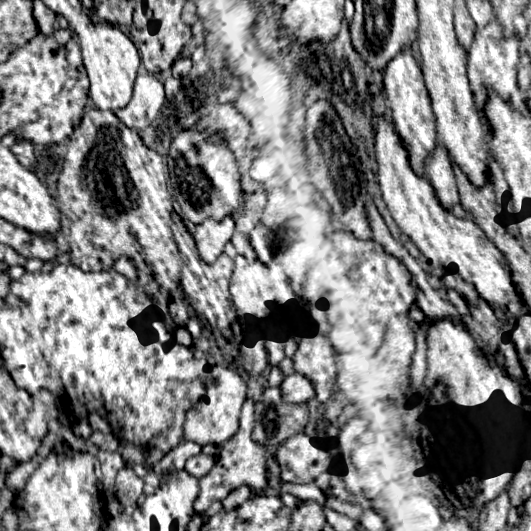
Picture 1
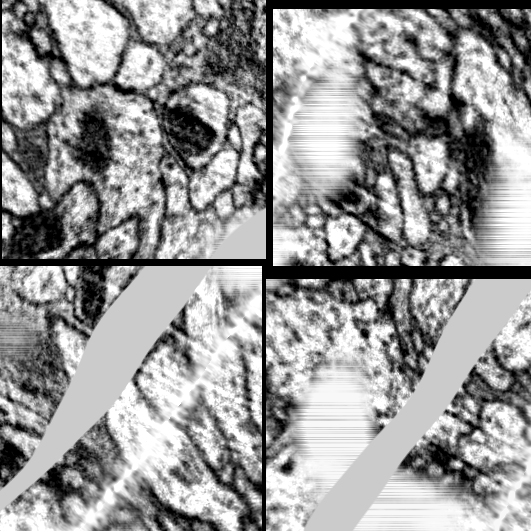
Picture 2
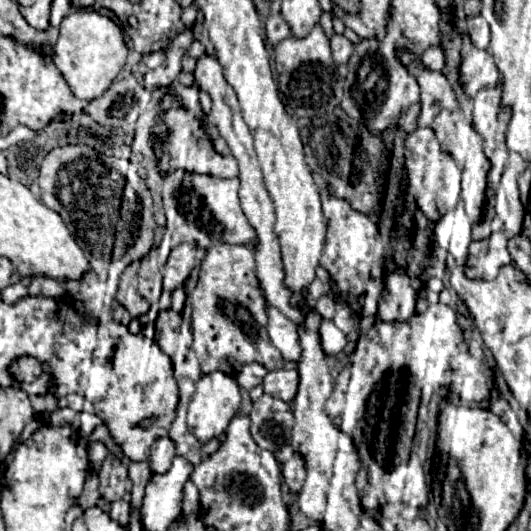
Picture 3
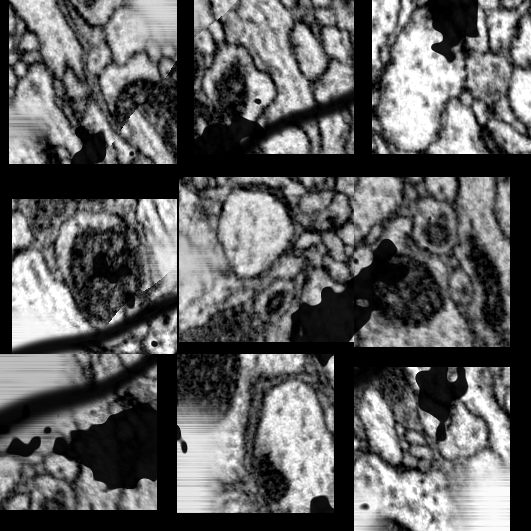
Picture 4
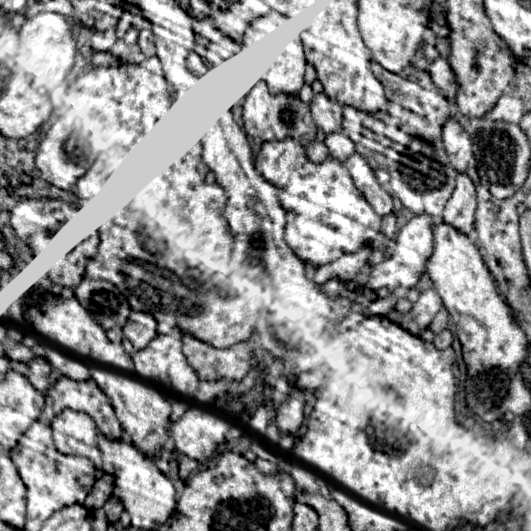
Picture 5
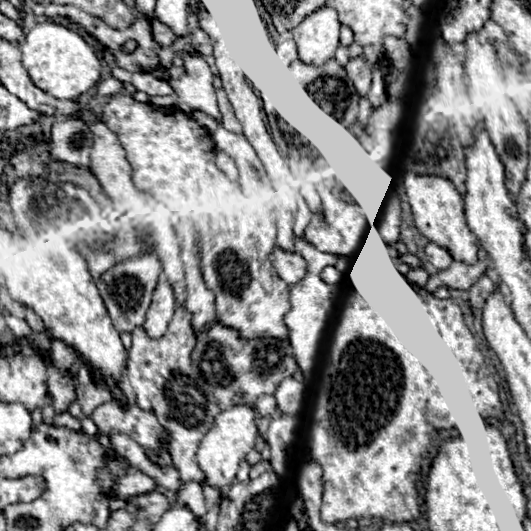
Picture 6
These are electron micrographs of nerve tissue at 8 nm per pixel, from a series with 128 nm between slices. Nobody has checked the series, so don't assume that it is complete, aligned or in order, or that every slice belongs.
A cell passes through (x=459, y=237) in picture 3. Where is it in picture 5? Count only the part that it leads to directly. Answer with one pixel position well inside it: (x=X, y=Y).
(x=428, y=306)

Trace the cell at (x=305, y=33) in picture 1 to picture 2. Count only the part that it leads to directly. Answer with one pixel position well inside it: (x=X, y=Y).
(x=44, y=285)

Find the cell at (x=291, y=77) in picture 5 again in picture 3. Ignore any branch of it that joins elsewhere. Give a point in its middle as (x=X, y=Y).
(x=300, y=7)

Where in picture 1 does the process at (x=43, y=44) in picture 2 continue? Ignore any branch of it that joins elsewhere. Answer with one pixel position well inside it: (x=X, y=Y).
(x=72, y=49)

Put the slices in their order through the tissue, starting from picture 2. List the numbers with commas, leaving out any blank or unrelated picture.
2, 1, 3, 4, 6, 5

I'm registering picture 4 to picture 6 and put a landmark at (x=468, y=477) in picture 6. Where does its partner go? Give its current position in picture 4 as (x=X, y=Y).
(x=298, y=438)

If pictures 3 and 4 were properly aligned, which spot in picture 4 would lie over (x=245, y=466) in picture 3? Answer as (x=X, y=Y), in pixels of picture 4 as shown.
(x=414, y=261)

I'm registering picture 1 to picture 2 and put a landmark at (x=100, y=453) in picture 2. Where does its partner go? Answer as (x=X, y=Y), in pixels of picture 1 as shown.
(x=349, y=150)

